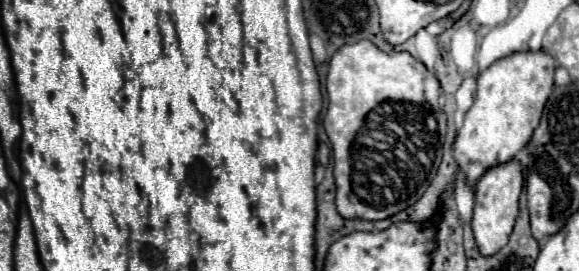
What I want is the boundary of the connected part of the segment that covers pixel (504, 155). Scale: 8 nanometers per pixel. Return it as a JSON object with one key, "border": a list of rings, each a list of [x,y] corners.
{"border":[[[545,50],[515,52],[493,62],[477,76],[477,96],[465,114],[465,122],[453,144],[453,156],[459,170],[475,184],[481,174],[495,166],[509,162],[529,140],[539,126],[545,102],[555,86],[555,58]]]}

